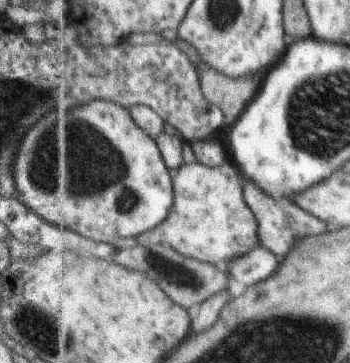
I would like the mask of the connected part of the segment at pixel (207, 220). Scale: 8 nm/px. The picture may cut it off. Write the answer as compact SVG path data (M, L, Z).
M202 161L184 163L176 174L173 174L175 186L175 203L173 212L161 225L154 230L145 232L138 237L138 241L145 247L164 246L176 249L189 257L194 257L204 262L224 266L226 262L233 261L240 255L249 253L260 244L259 222L257 214L245 197L245 183L240 172L230 162L220 166L208 166Z

